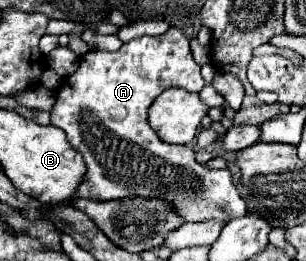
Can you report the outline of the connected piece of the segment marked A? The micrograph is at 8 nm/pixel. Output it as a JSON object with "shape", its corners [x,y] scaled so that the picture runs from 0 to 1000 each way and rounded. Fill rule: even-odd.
{"shape":[[[559,107],[526,138],[461,138],[402,169],[382,199],[291,192],[258,276],[219,291],[186,352],[186,391],[167,421],[167,475],[219,513],[219,536],[245,575],[258,575],[284,628],[284,674],[258,713],[258,751],[291,766],[389,766],[402,751],[533,751],[533,766],[572,782],[611,851],[657,851],[676,835],[709,835],[748,851],[768,828],[807,812],[801,766],[788,759],[761,674],[748,651],[683,651],[637,613],[637,582],[618,559],[578,559],[533,544],[513,506],[480,467],[480,421],[500,383],[546,337],[611,337],[624,352],[657,352],[670,330],[657,299],[657,253],[631,230],[618,192],[618,146]]]}

